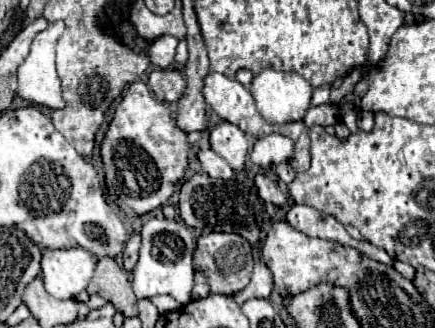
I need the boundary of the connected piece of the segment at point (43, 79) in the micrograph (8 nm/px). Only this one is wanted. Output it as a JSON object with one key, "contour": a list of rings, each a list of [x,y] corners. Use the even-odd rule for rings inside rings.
{"contour":[[[59,20],[59,22],[51,22],[43,32],[39,32],[33,40],[29,56],[23,60],[23,64],[19,66],[19,72],[17,72],[17,78],[19,78],[17,94],[23,100],[29,100],[37,106],[45,106],[51,110],[59,110],[65,106],[65,102],[61,98],[61,82],[55,72],[55,44],[57,44],[59,36],[63,34],[63,28],[65,28],[65,24]]]}

